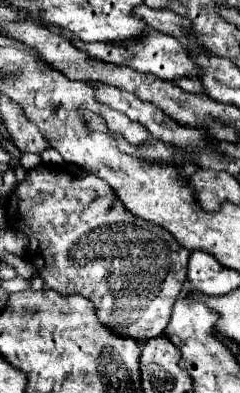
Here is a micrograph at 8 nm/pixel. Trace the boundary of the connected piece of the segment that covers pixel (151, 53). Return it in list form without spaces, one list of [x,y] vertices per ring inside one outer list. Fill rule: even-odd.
[[[50,27],[54,33],[66,37],[72,41],[72,45],[84,53],[88,53],[90,57],[94,59],[100,59],[100,61],[106,61],[106,63],[114,63],[114,65],[128,65],[136,71],[142,71],[142,73],[152,73],[160,79],[168,79],[168,81],[174,81],[182,75],[186,77],[198,77],[198,67],[196,63],[188,57],[188,51],[186,47],[182,47],[182,43],[170,35],[164,35],[160,31],[148,31],[146,35],[142,35],[142,39],[138,39],[138,43],[126,43],[126,47],[114,47],[112,43],[82,43],[80,39],[74,39],[74,35],[70,35],[70,31],[62,31],[60,27]]]

